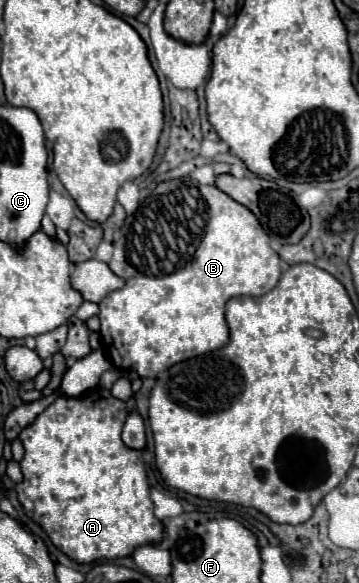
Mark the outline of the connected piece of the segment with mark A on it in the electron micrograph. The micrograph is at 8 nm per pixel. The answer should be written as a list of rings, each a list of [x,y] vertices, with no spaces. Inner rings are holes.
[[[96,387],[74,399],[60,395],[18,435],[26,451],[20,463],[24,479],[16,485],[18,501],[22,503],[26,515],[48,533],[54,547],[76,563],[126,557],[134,551],[134,547],[162,541],[164,527],[152,513],[154,505],[148,493],[142,451],[130,451],[120,439],[124,421],[124,401],[116,399],[108,389]]]

